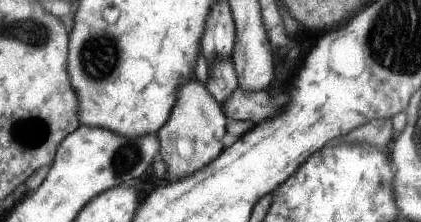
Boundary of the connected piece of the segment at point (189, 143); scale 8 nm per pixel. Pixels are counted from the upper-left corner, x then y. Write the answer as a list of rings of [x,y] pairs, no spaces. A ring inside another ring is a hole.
[[[195,78],[186,82],[177,91],[177,103],[174,104],[169,119],[155,133],[157,140],[160,142],[157,156],[165,165],[163,183],[174,183],[185,179],[217,159],[224,150],[222,137],[225,134],[226,126],[230,122],[204,85],[200,84]]]

